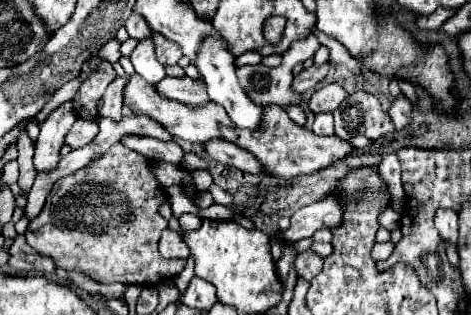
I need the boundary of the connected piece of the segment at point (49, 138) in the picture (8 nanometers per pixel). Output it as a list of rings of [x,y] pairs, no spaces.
[[[74,101],[62,103],[62,107],[58,107],[42,121],[40,135],[36,141],[36,153],[34,153],[34,167],[38,171],[56,169],[58,151],[64,143],[66,133],[76,121],[78,121],[78,115],[74,111]]]

